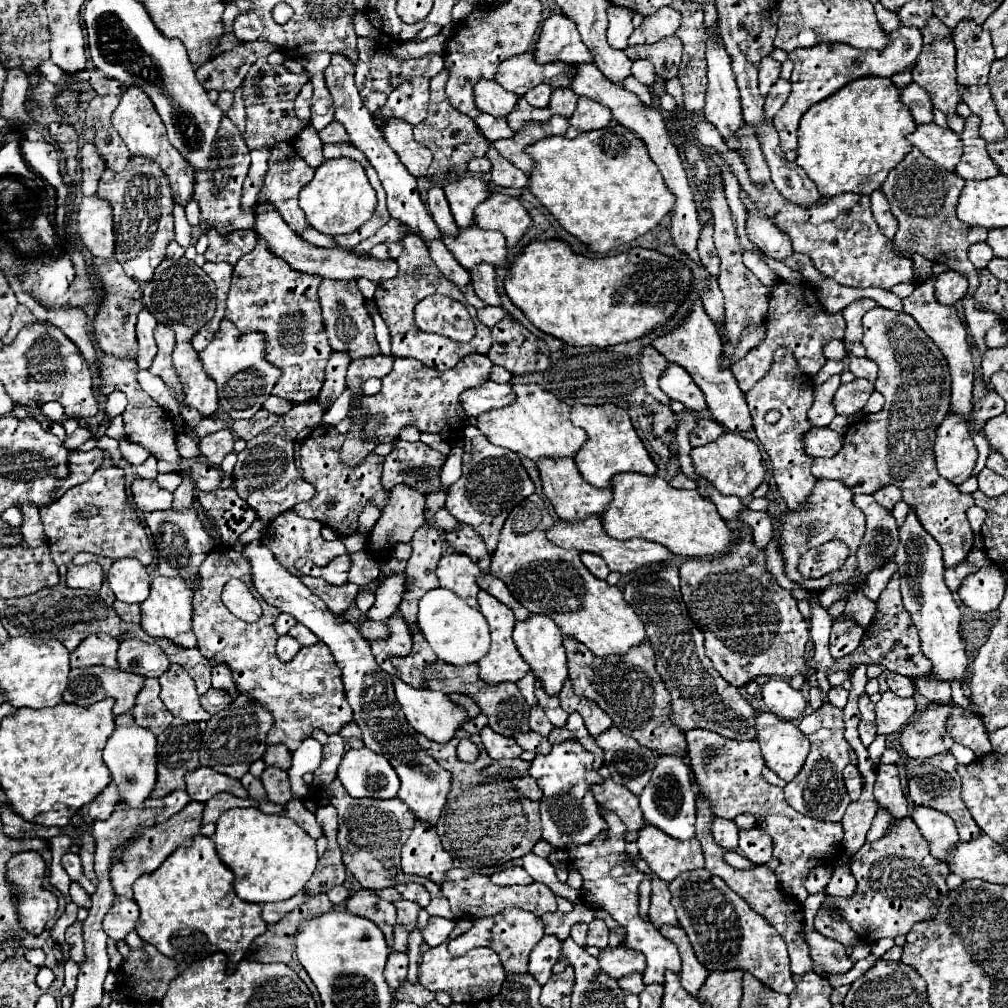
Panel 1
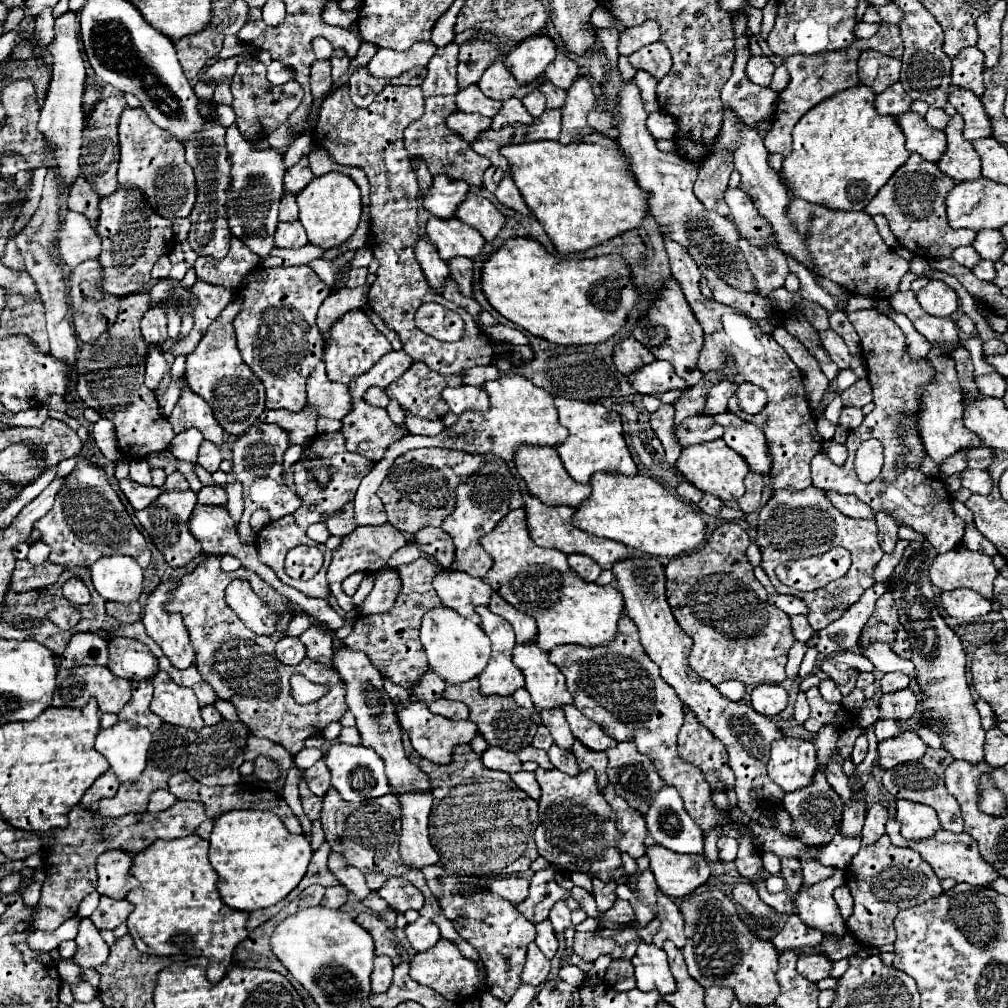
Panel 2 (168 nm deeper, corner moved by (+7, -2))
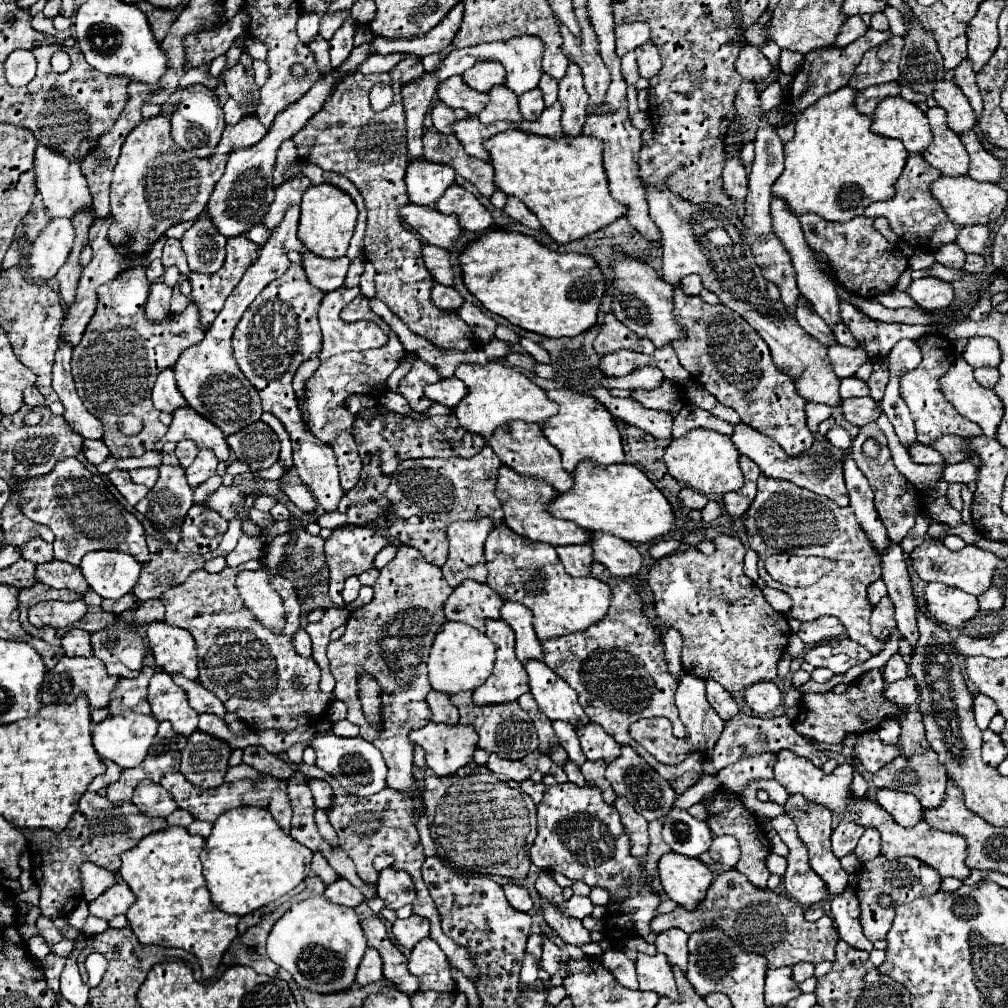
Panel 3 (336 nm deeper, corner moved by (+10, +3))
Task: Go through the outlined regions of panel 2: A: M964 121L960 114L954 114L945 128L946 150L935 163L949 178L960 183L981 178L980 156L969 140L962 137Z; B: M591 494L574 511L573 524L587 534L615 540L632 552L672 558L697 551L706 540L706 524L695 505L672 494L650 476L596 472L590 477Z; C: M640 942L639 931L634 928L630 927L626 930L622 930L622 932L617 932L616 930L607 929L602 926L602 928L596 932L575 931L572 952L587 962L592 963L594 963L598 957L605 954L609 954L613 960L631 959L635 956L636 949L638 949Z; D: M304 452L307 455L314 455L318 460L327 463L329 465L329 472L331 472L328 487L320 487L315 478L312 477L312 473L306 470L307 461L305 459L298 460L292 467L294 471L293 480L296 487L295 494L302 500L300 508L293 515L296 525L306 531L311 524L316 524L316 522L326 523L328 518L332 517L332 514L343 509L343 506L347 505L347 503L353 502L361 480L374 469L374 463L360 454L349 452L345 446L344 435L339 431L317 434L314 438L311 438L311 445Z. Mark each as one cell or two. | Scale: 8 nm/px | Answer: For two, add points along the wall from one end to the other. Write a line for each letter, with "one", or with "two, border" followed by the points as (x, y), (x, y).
A: one
B: one
C: one
D: one

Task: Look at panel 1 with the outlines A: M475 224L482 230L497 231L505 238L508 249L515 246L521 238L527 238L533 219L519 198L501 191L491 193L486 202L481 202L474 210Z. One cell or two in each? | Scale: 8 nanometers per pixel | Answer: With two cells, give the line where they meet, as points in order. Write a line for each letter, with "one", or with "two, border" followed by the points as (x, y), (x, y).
A: one

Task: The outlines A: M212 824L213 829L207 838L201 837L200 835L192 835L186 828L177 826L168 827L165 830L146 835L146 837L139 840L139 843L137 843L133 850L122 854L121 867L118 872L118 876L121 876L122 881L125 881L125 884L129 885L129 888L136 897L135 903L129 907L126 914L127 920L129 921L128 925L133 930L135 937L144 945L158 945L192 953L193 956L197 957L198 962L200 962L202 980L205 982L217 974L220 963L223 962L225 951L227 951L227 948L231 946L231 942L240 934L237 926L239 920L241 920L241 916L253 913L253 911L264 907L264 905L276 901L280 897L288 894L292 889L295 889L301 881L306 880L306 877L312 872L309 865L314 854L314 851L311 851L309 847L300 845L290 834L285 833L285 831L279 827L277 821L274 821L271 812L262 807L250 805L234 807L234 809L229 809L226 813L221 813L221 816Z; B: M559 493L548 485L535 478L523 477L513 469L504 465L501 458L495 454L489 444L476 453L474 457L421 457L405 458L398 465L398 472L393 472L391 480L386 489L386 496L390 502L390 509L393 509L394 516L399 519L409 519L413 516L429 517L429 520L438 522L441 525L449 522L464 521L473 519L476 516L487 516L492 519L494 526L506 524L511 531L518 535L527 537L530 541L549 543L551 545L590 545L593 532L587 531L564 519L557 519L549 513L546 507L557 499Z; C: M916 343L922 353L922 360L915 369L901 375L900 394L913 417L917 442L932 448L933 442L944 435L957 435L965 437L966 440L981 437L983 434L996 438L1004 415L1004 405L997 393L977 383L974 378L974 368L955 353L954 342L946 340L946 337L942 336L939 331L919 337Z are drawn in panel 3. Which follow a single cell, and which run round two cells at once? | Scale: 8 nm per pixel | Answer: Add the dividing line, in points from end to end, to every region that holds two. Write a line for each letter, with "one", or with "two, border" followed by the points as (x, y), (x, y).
A: two, border (206, 838), (200, 850), (199, 858), (202, 875), (210, 898), (222, 910), (240, 916)
B: two, border (503, 464), (496, 471), (494, 494), (500, 503), (504, 523)
C: two, border (958, 356), (940, 377), (938, 386), (946, 400), (966, 419), (972, 420), (983, 433)

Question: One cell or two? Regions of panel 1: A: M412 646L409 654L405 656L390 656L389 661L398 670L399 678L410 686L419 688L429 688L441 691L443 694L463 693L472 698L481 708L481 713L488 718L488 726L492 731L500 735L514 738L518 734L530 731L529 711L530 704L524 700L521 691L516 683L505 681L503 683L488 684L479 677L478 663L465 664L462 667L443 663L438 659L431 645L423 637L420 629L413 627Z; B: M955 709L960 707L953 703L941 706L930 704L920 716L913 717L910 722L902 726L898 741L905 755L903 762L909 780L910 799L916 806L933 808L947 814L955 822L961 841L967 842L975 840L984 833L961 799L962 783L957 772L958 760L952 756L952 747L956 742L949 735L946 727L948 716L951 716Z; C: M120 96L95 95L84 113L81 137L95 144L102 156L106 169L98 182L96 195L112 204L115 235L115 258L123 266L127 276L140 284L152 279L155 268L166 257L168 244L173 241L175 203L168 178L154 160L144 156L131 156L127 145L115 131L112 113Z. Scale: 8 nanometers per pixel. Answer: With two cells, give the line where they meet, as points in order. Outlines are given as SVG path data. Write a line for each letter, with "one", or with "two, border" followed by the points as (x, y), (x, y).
A: two, border (437, 659), (427, 663), (421, 670), (421, 677), (426, 686)
B: two, border (951, 751), (922, 758), (905, 757)
C: two, border (131, 156), (120, 171), (112, 171), (108, 167), (106, 168)

